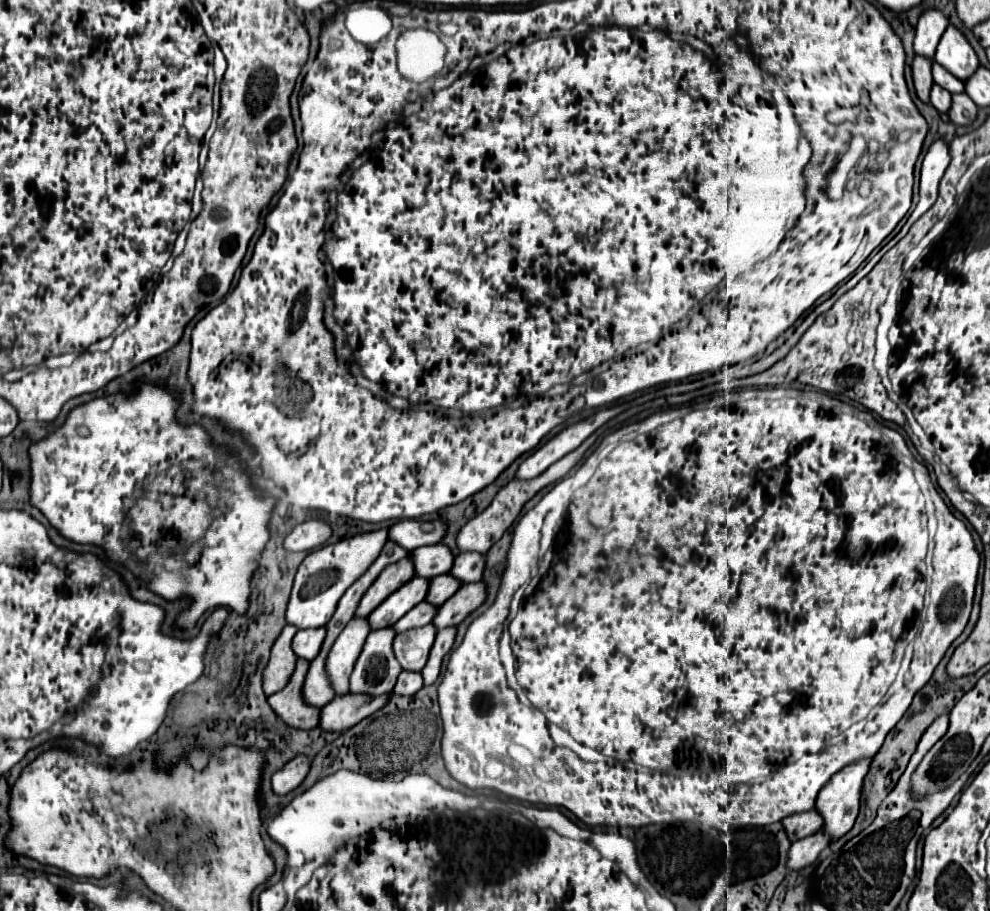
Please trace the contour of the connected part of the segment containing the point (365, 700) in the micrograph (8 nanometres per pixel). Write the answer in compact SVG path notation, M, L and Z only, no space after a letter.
M341 695L335 697L331 703L327 703L321 709L321 723L319 727L323 731L337 731L343 733L357 725L361 719L369 717L377 709L381 709L387 703L389 695L381 697L367 697L367 695Z

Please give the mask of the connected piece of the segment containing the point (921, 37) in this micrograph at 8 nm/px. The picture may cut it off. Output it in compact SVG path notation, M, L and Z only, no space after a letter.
M927 9L917 23L917 33L915 33L915 55L925 55L925 59L933 59L935 57L935 47L943 35L943 31L947 29L949 21L943 17L941 11L937 9Z

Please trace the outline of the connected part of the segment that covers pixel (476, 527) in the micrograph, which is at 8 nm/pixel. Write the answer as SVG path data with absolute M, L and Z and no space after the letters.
M583 443L583 445L577 447L575 451L571 451L569 455L565 455L563 459L559 459L557 463L553 463L541 477L535 477L535 479L531 479L531 481L517 481L517 479L509 481L509 483L495 495L495 499L491 501L491 505L489 505L483 513L479 513L477 517L469 519L469 521L461 527L461 531L459 531L459 535L457 535L457 547L459 547L459 551L487 553L489 547L491 547L495 541L499 541L501 535L503 535L503 533L511 527L511 523L517 519L517 515L519 515L519 511L523 509L523 505L525 505L537 491L541 491L543 487L547 487L547 485L559 481L561 477L565 477L565 475L577 465L577 461L583 457L583 453L585 453L587 449L589 449L589 445Z

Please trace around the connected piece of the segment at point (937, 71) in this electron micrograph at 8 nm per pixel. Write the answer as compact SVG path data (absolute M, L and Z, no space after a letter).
M933 61L933 83L939 85L941 89L949 91L951 95L963 93L963 87L965 87L963 83L957 83L957 79L951 73L947 73L943 67L939 67L939 63L935 63L935 61Z

